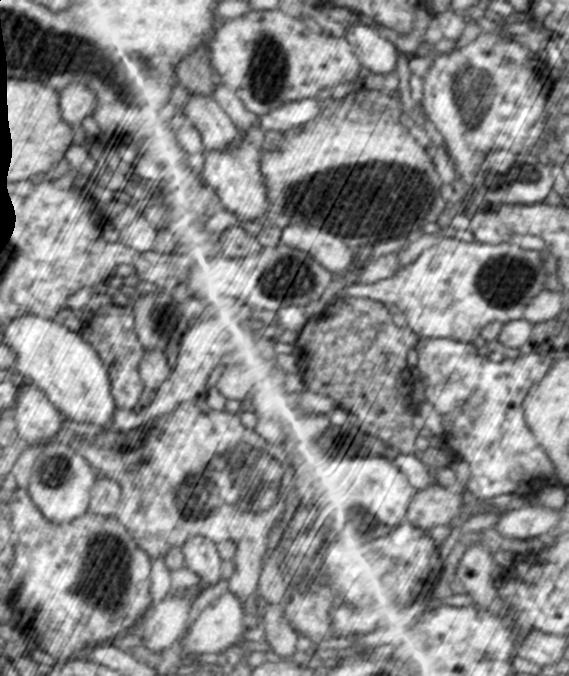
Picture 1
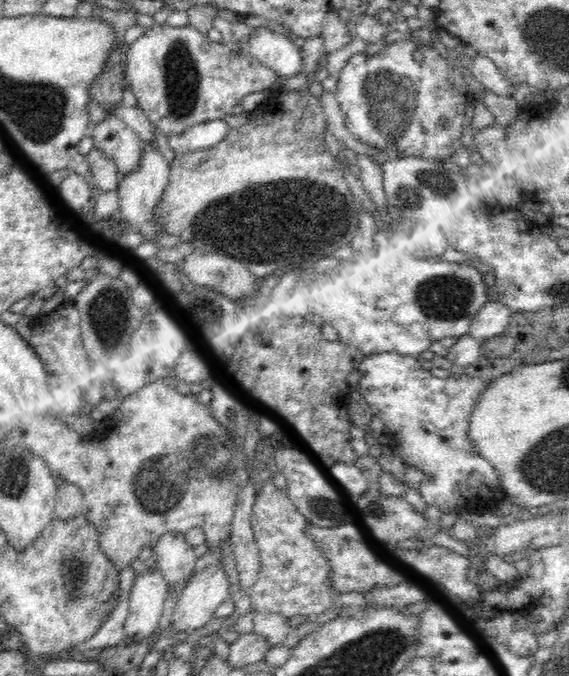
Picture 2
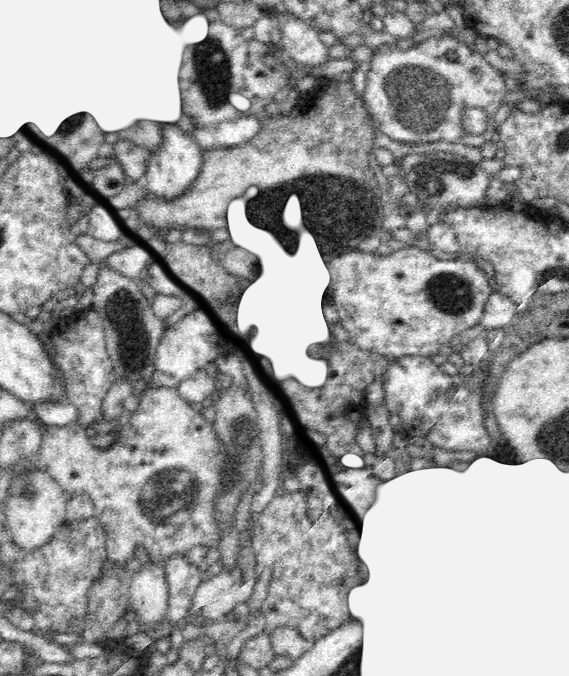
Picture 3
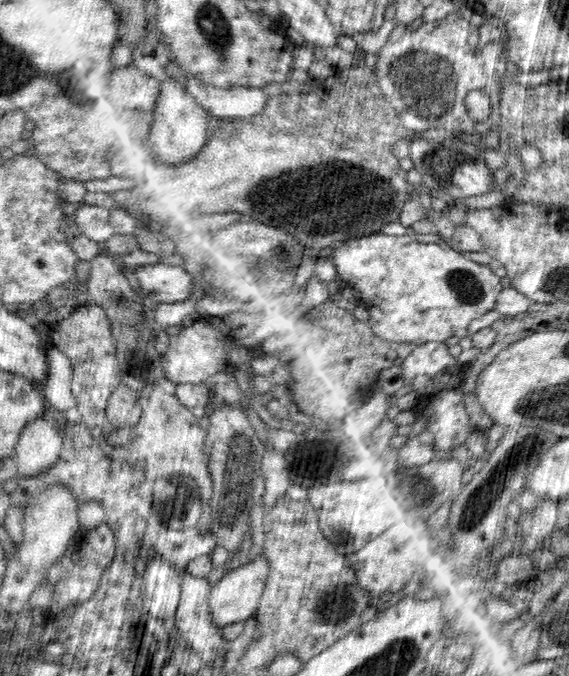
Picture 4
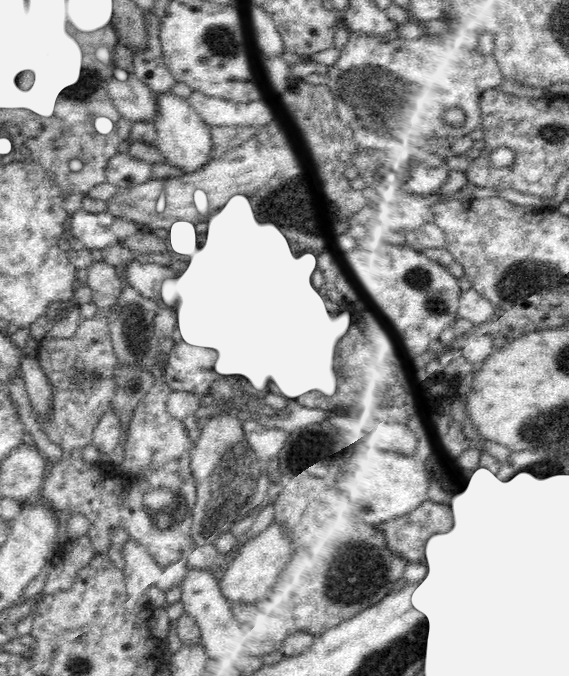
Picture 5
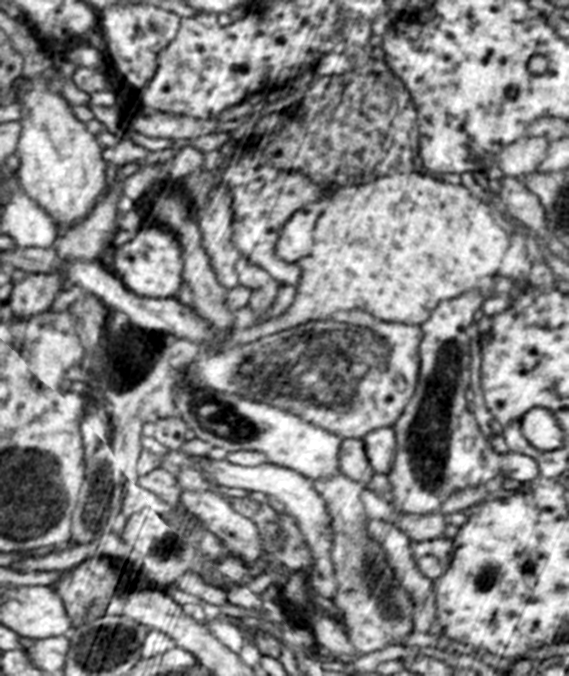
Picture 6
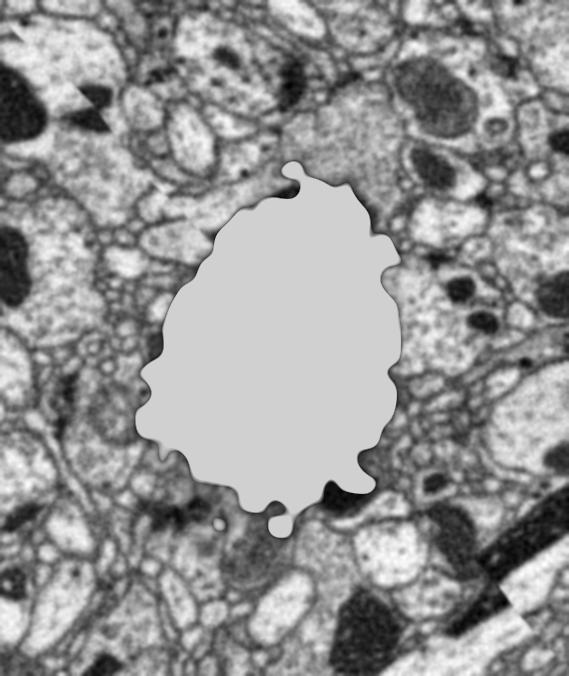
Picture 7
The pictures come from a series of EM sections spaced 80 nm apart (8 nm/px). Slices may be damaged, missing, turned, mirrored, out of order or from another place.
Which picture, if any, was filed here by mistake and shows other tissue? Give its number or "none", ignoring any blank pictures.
6

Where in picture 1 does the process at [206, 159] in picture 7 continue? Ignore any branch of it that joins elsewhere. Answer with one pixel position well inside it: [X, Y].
[235, 175]

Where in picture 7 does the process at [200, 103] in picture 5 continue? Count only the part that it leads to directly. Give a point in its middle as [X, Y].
[224, 125]

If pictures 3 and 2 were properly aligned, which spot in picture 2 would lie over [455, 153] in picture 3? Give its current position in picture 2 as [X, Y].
[424, 158]

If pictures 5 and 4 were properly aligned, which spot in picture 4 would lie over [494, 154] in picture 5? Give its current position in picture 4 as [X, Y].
[515, 149]

